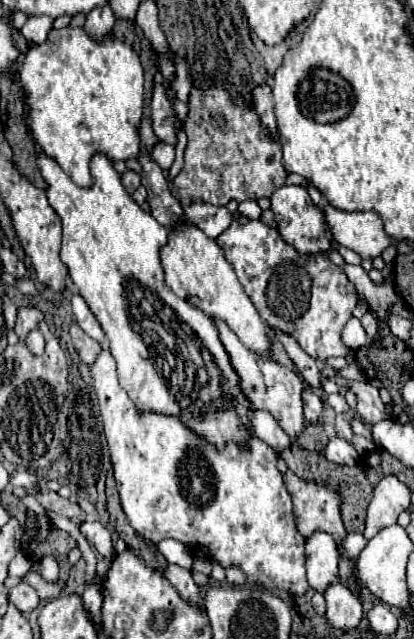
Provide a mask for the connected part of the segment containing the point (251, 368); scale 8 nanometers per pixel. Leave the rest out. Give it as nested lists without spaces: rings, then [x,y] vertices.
[[[212,317],[212,323],[218,327],[220,341],[226,347],[226,353],[230,355],[230,365],[234,367],[236,375],[240,377],[240,389],[246,395],[246,399],[252,403],[252,407],[270,411],[272,417],[280,423],[280,427],[294,439],[304,429],[302,399],[300,399],[300,393],[302,393],[302,379],[300,379],[300,375],[296,375],[290,367],[284,367],[284,365],[264,357],[264,355],[258,355],[258,353],[246,349],[238,341],[234,331],[230,331],[230,327],[222,319]]]

